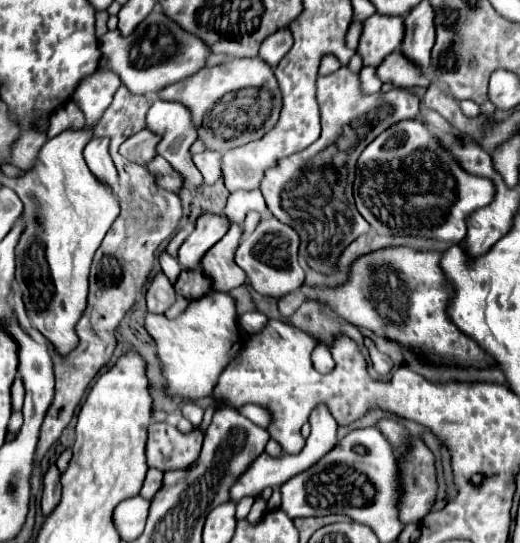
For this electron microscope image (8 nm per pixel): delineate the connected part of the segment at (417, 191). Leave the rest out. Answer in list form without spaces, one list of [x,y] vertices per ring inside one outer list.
[[[407,119],[391,125],[375,141],[371,141],[361,157],[357,159],[357,177],[355,177],[355,203],[357,211],[369,221],[371,229],[379,235],[415,235],[429,237],[447,243],[459,243],[467,229],[465,219],[479,207],[491,203],[493,185],[485,177],[475,177],[463,173],[451,157],[435,145],[435,137],[423,125],[421,119]]]

